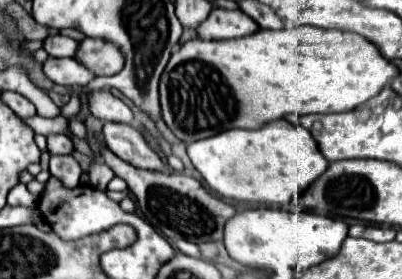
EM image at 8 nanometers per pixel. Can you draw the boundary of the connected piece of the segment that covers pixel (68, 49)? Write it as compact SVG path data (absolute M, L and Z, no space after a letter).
M53 35L45 39L43 49L51 55L51 57L75 57L77 49L79 49L79 41L65 37L65 35Z

